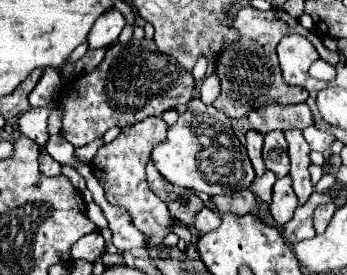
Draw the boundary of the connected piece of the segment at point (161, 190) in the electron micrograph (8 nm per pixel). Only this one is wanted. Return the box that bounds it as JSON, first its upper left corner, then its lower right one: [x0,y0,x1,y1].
[146,158,204,228]

